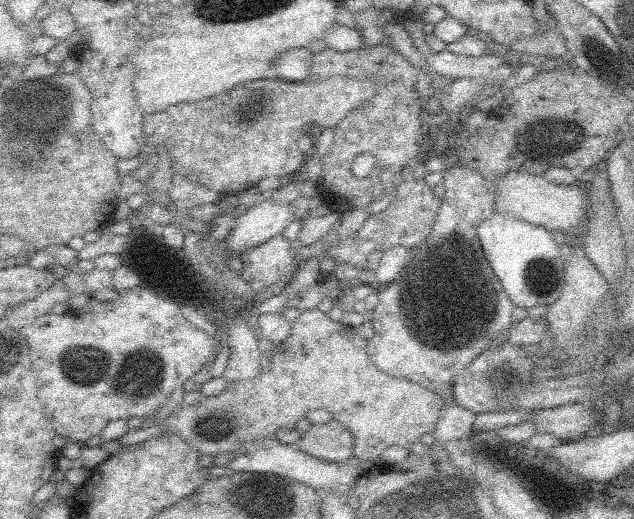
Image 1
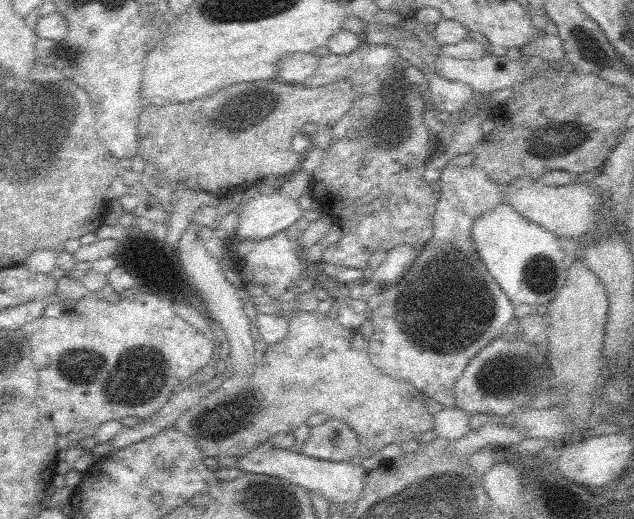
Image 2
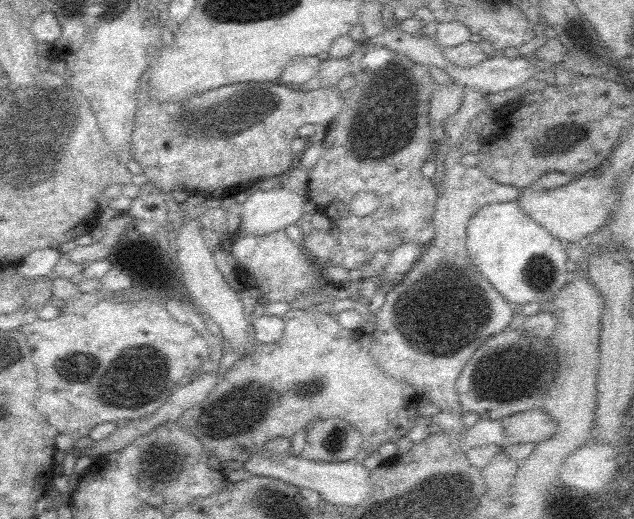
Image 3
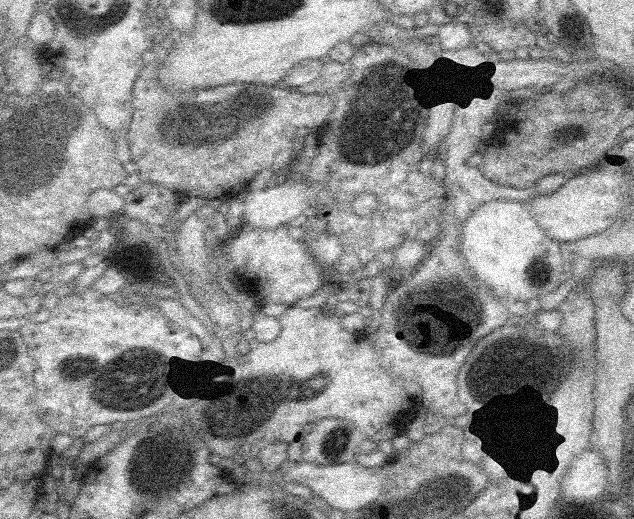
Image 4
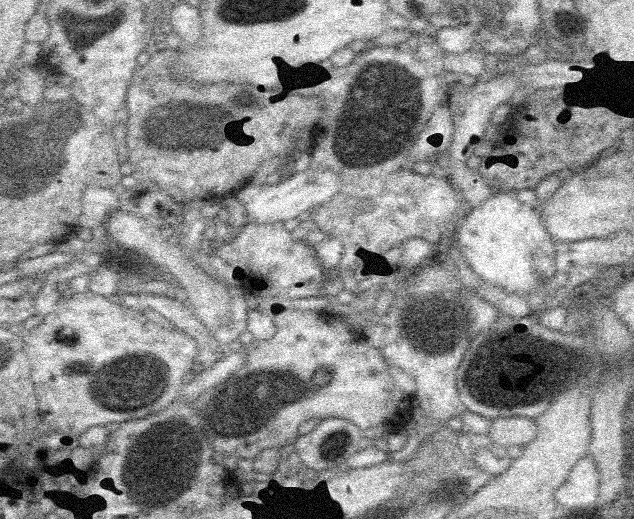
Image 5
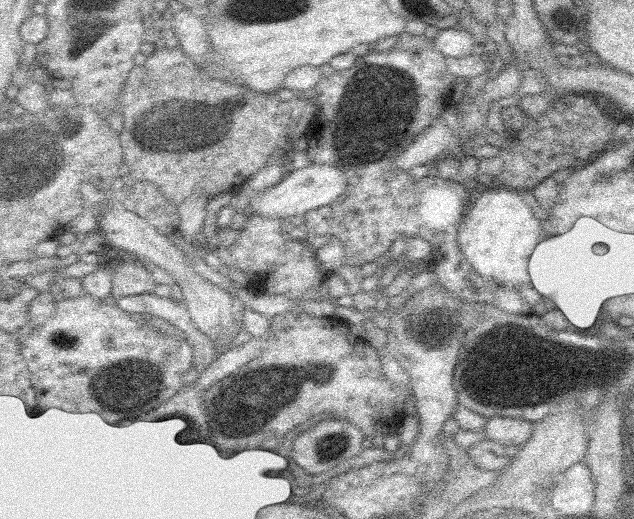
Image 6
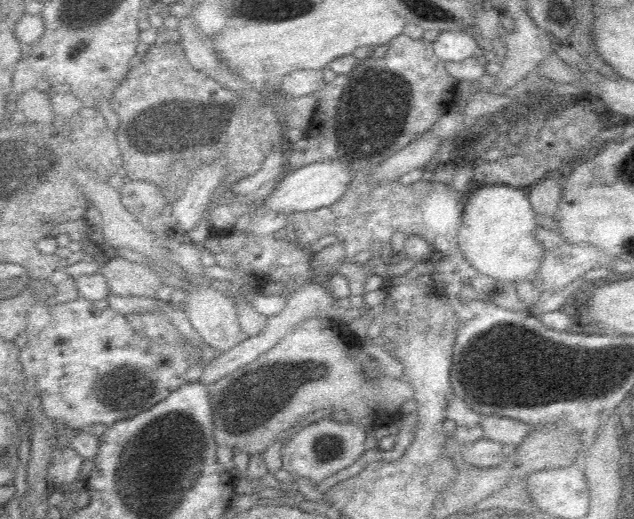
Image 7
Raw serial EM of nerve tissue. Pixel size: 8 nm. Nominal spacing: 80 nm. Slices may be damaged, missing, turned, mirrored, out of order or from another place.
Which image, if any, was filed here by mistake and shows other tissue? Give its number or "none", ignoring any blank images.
none

